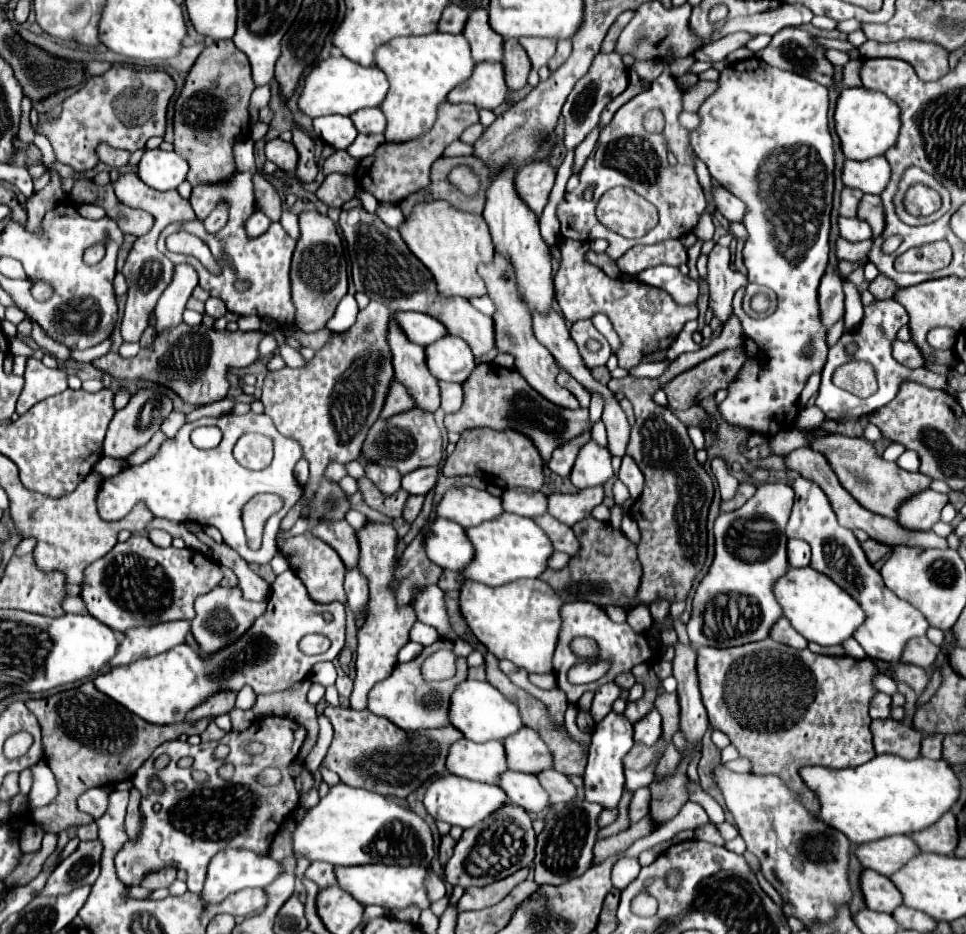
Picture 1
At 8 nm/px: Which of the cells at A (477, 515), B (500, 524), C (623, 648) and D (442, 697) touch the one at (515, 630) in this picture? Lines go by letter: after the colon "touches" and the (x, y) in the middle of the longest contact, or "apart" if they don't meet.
A: apart
B: touches (500, 584)
C: touches (557, 636)
D: apart

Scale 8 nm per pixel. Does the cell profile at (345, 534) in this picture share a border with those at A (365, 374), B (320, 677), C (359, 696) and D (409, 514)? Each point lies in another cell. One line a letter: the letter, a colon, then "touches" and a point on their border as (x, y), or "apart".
A: touches (327, 520)
B: apart
C: touches (357, 546)
D: apart

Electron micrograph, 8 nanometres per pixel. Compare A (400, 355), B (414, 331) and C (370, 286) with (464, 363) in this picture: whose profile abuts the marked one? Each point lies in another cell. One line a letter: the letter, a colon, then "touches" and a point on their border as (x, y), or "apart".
A: touches (427, 366)
B: touches (435, 340)
C: touches (464, 341)

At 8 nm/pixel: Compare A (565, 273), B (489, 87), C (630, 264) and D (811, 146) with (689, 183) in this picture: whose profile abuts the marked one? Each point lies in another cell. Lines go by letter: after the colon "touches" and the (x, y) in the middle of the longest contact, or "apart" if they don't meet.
A: touches (574, 239)
B: apart
C: touches (646, 244)
D: touches (690, 144)

